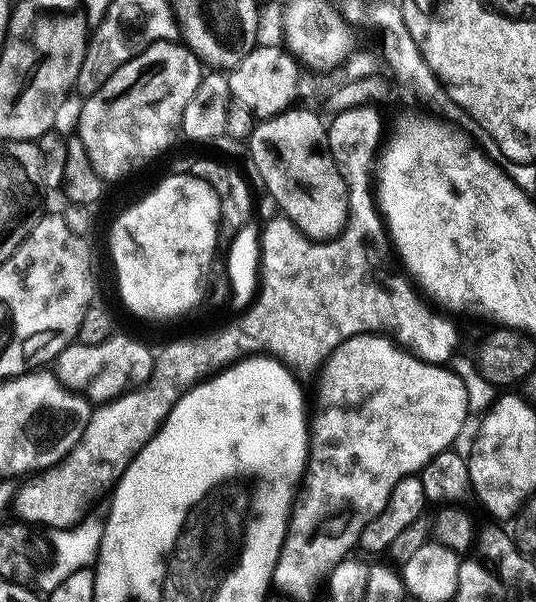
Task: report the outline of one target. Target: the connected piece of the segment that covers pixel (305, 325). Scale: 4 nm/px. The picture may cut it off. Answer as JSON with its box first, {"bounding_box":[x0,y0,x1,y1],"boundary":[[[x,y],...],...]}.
{"bounding_box":[16,192,461,528],"boundary":[[[375,192],[349,194],[349,219],[345,221],[341,235],[330,242],[313,242],[304,236],[281,238],[280,221],[266,221],[260,227],[260,283],[256,297],[248,309],[238,313],[234,322],[229,322],[210,334],[177,338],[174,342],[167,343],[161,351],[158,349],[153,360],[153,371],[144,387],[128,390],[118,398],[100,403],[94,409],[87,428],[83,428],[83,436],[71,453],[53,469],[30,477],[29,483],[22,490],[16,491],[16,517],[31,524],[42,522],[45,526],[51,526],[50,528],[76,525],[86,515],[88,510],[85,509],[93,498],[99,497],[100,494],[108,495],[117,485],[123,472],[129,468],[131,460],[135,460],[147,440],[151,440],[151,436],[155,436],[155,432],[165,423],[166,416],[171,412],[171,408],[175,408],[181,395],[241,358],[268,354],[270,358],[281,361],[289,370],[296,370],[298,375],[316,375],[333,350],[351,336],[383,334],[405,350],[410,350],[416,358],[425,362],[448,363],[459,350],[457,341],[460,340],[461,334],[453,323],[456,321],[448,313],[430,305],[416,285],[404,273],[395,269],[389,255],[391,243],[386,229],[371,226],[367,202],[374,197]]]}

